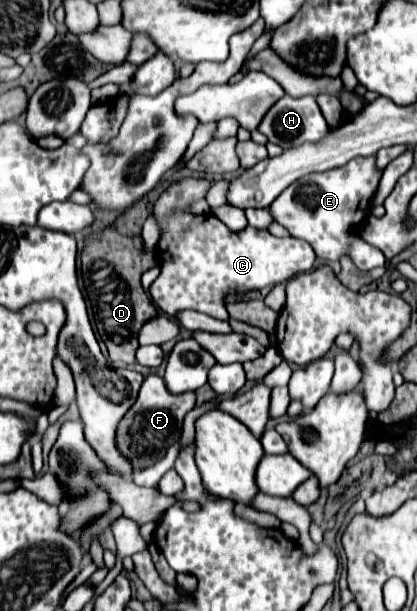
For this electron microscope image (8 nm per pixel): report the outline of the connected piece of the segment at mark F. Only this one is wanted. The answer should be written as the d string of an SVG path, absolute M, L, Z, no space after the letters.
M155 374L145 378L145 382L139 390L137 402L125 414L125 418L121 420L119 430L117 430L117 446L133 462L135 470L153 466L153 462L157 462L165 456L169 446L173 446L179 440L183 420L185 420L187 412L191 412L195 408L195 404L197 404L197 396L193 392L175 396L167 390L163 378L159 378Z

